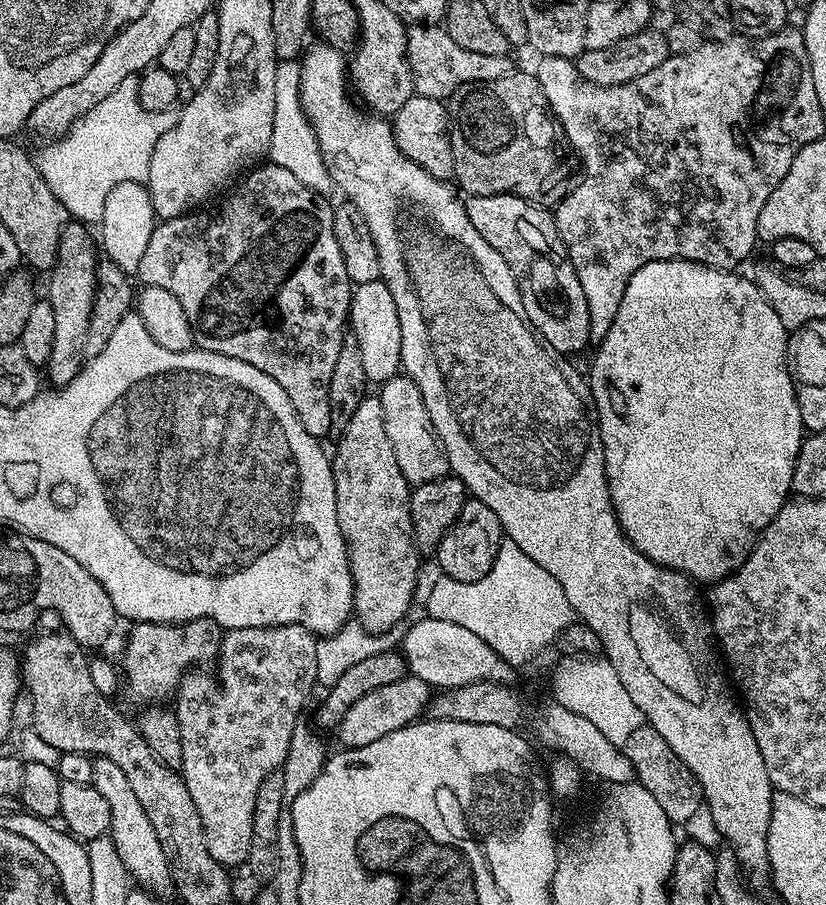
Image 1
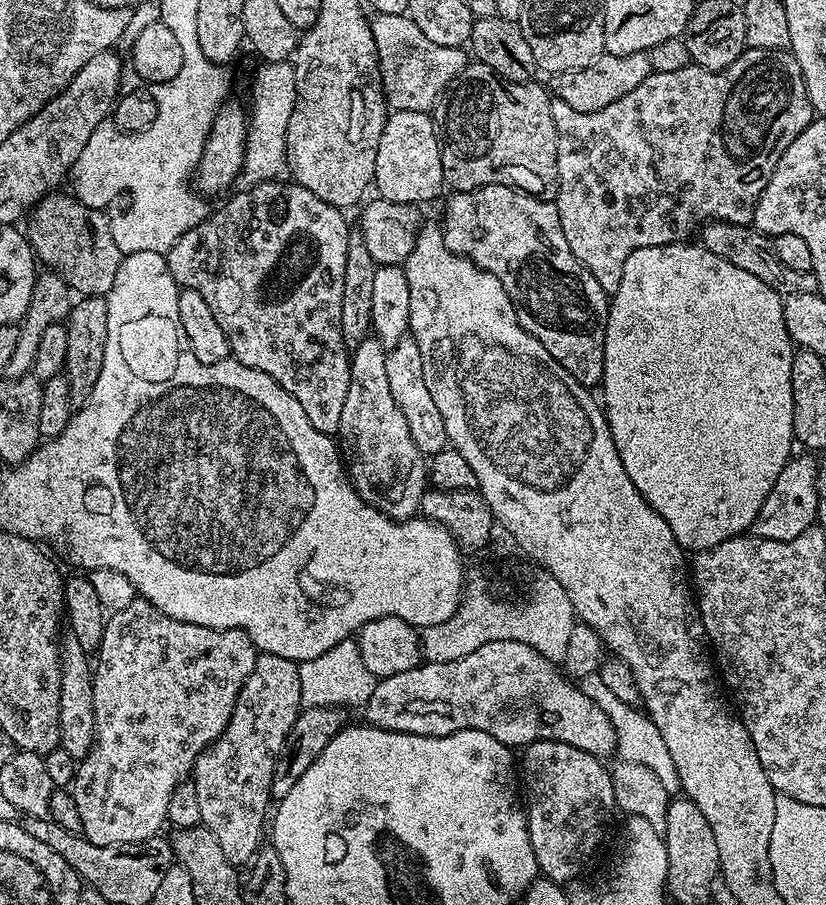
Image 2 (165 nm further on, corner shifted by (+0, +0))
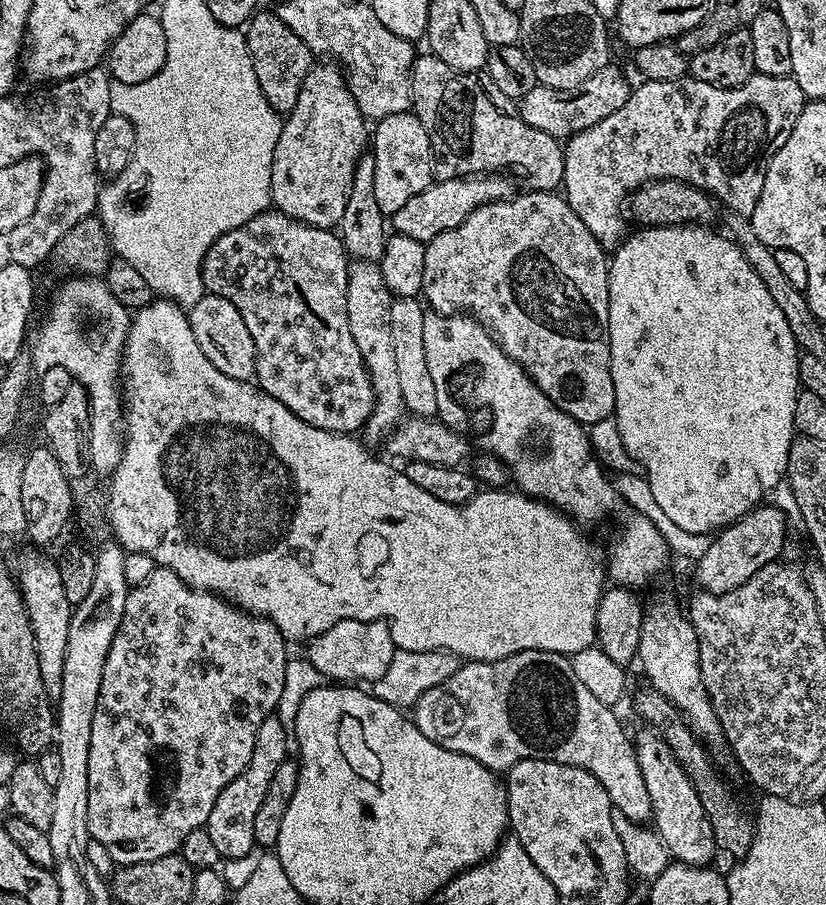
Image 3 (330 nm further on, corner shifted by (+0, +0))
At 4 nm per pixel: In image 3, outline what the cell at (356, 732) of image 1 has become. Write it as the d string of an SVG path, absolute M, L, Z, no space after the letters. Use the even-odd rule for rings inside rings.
M522 650L518 654L510 654L501 660L474 660L461 663L457 672L448 679L447 684L439 688L426 690L426 694L422 694L422 698L418 698L418 702L411 709L410 719L418 726L418 730L422 730L422 734L426 734L426 738L430 738L430 742L434 742L446 750L454 750L458 754L466 754L470 758L482 762L484 766L492 769L497 774L507 773L509 768L513 768L515 764L523 760L553 760L566 766L578 766L582 770L594 774L594 778L598 778L598 782L602 782L606 794L612 800L613 809L620 816L621 814L624 815L623 819L625 821L651 821L652 807L650 806L650 793L646 790L646 778L642 778L642 770L638 766L638 758L636 757L633 741L630 739L630 732L628 736L623 722L612 712L615 711L609 705L598 702L598 698L594 698L594 694L590 694L590 690L586 690L586 686L582 686L582 682L578 682L578 674L574 674L572 662L569 657L559 656L556 652Z

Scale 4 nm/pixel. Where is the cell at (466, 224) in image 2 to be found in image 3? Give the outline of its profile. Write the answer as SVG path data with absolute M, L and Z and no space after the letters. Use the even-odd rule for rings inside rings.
M527 191L521 196L516 194L507 200L496 200L492 204L478 206L461 224L427 241L424 245L426 266L424 267L422 296L427 307L432 310L456 310L459 309L456 308L459 304L473 304L481 312L479 315L486 321L492 335L496 337L496 343L539 384L540 389L550 399L559 404L567 416L585 426L600 424L607 416L609 419L616 410L614 378L610 374L610 342L608 341L608 299L610 298L608 266L610 260L605 249L601 248L599 242L589 234L586 226L582 226L582 222L574 214L574 210L570 210L563 195L557 194L555 191Z

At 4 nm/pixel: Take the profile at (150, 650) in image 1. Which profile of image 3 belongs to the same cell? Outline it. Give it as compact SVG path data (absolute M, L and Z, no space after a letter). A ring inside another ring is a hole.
M158 566L154 574L146 578L146 582L129 587L126 614L122 614L122 626L118 626L118 634L114 634L114 642L106 658L106 670L102 670L102 690L94 710L94 726L90 726L90 810L86 810L89 837L102 842L117 865L146 864L149 860L177 855L182 842L186 842L186 836L207 825L218 794L222 794L226 785L234 782L246 770L250 754L254 754L258 726L262 726L264 719L277 711L290 659L287 647L289 645L274 622L265 616L254 616L243 611L214 592L192 588L169 568Z

